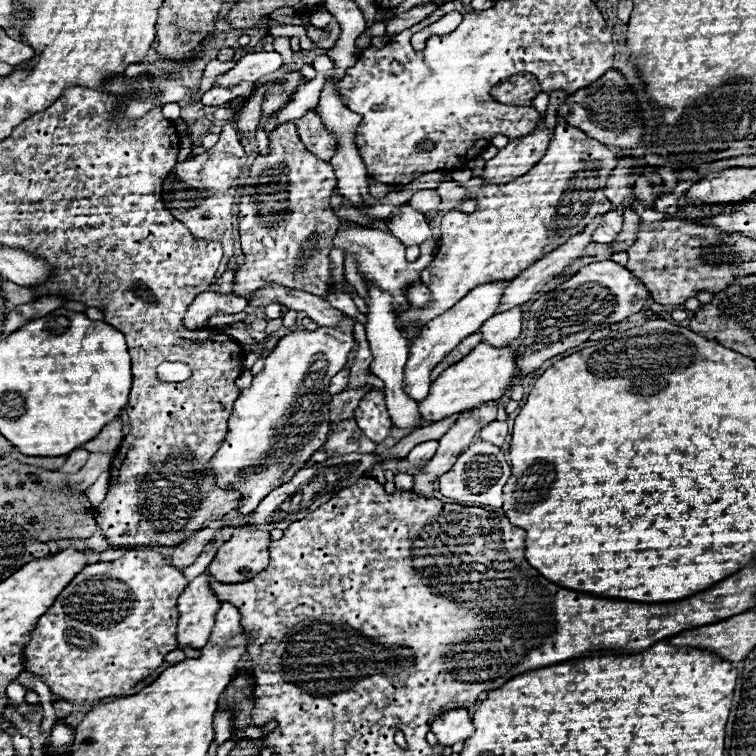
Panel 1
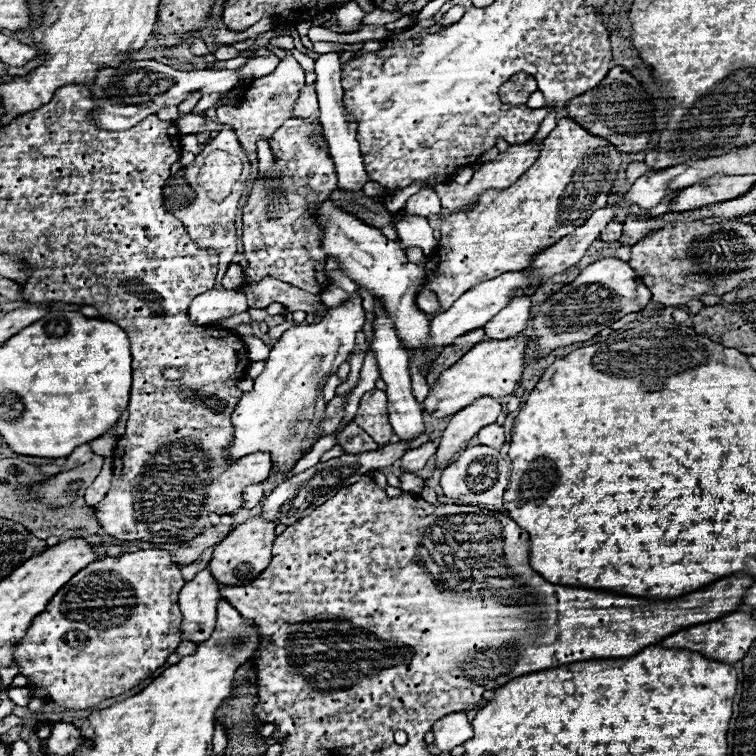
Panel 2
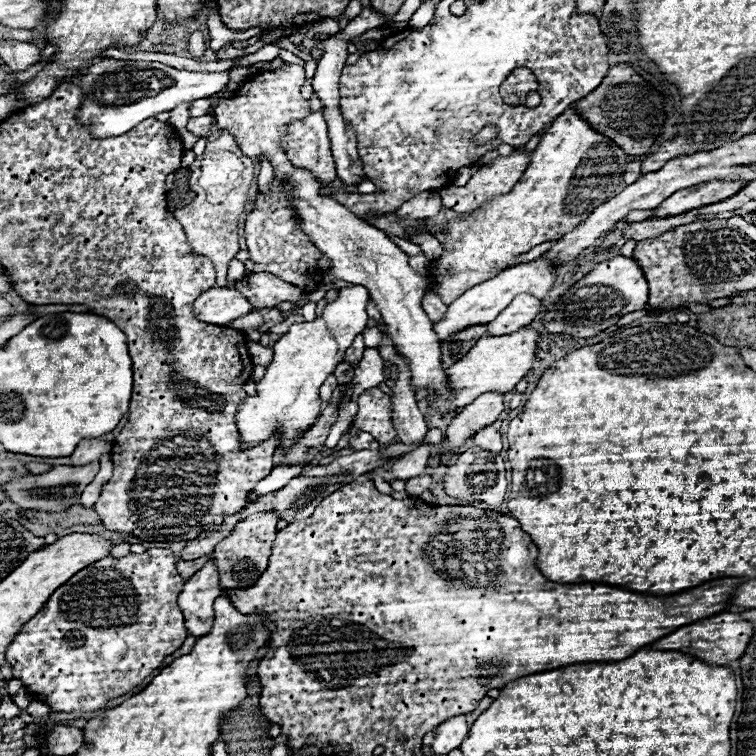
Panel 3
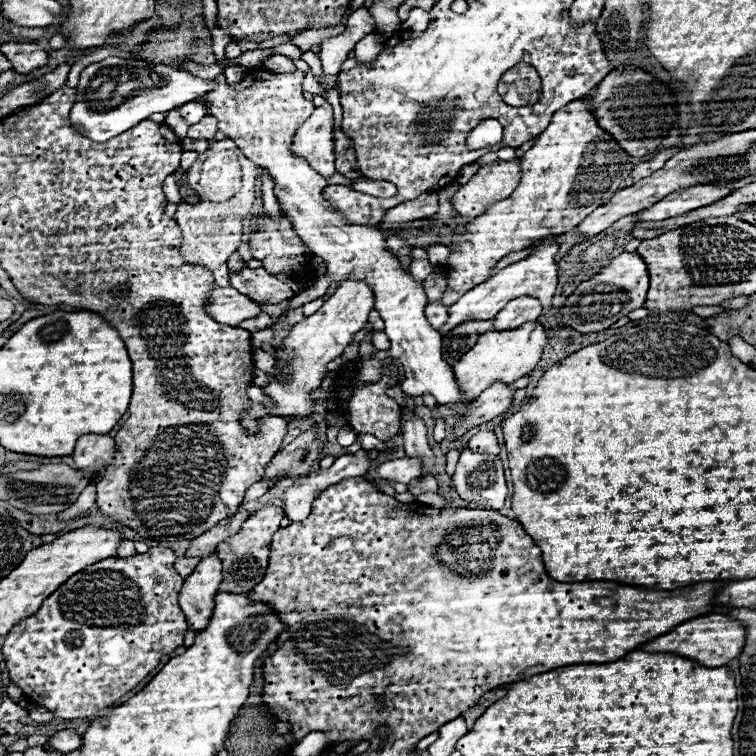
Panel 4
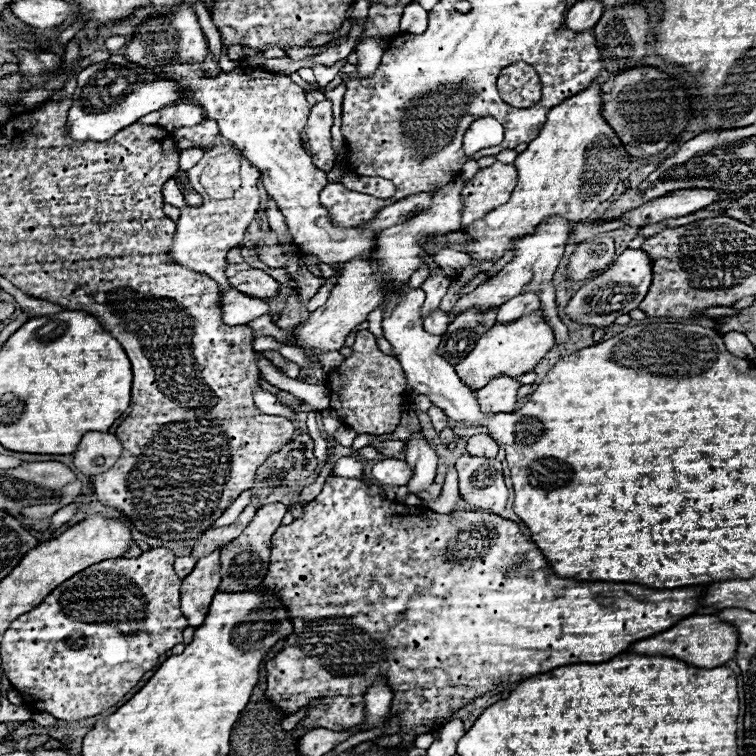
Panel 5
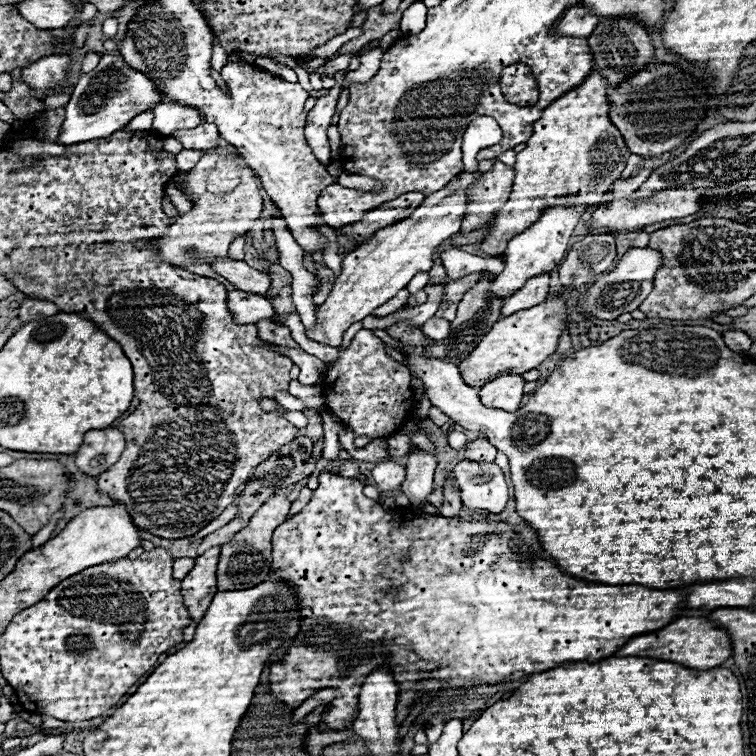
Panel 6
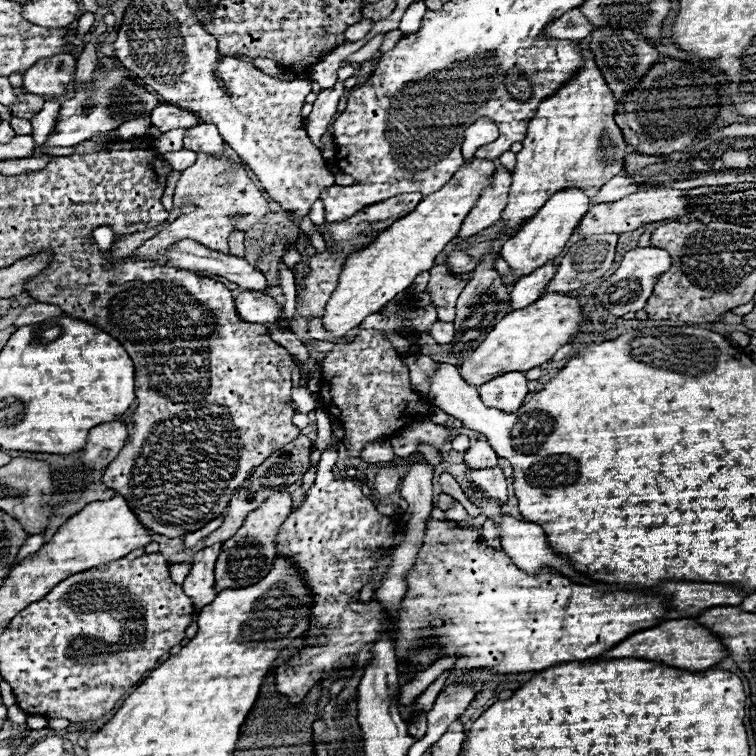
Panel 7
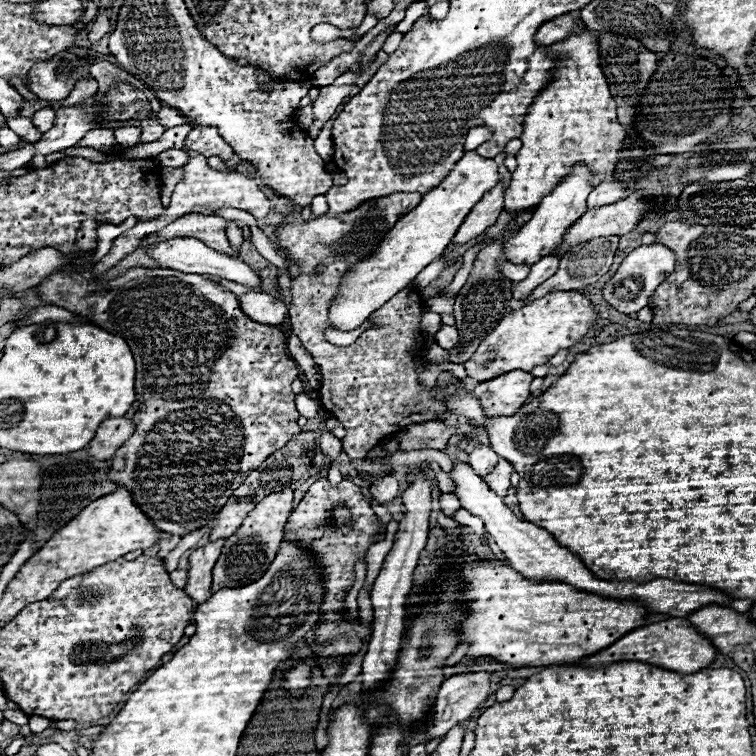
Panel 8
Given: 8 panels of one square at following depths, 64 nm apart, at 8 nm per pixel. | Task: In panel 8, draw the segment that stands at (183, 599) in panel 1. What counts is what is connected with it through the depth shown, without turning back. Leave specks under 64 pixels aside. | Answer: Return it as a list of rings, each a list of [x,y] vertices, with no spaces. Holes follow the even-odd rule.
[[[216,540],[190,554],[188,584],[184,586],[184,592],[196,604],[204,604],[212,596],[212,568],[220,556],[222,546],[224,546],[224,540]]]

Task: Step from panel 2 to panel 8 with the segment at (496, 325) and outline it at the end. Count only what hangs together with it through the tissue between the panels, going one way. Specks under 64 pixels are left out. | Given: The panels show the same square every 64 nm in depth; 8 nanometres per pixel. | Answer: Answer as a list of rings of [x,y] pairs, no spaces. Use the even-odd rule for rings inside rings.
[[[548,256],[548,258],[542,258],[540,262],[536,262],[536,266],[530,268],[530,274],[528,274],[524,280],[520,280],[518,286],[514,286],[512,298],[524,302],[524,300],[526,300],[524,296],[532,294],[532,290],[534,290],[536,286],[544,284],[552,274],[556,274],[558,262],[560,262],[558,256]]]

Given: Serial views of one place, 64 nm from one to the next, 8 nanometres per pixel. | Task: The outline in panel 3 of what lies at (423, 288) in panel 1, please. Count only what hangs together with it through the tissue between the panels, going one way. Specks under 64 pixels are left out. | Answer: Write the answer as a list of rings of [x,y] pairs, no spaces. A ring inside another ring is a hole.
[[[426,292],[424,294],[422,308],[430,316],[432,322],[438,322],[438,318],[444,318],[444,314],[446,314],[446,306],[440,302],[438,294],[434,294],[434,292]]]

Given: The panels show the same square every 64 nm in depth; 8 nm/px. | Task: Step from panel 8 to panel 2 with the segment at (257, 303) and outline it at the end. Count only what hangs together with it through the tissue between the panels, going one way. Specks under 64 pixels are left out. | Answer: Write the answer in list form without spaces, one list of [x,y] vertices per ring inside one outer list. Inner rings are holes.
[[[214,288],[194,298],[188,316],[190,322],[196,326],[206,326],[248,310],[246,296],[238,290],[222,290]]]

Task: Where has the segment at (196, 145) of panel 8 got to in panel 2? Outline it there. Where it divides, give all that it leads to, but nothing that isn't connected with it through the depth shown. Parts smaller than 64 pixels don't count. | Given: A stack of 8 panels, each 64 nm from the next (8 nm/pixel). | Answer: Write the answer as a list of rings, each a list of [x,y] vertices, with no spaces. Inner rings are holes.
[[[188,114],[188,116],[180,118],[176,122],[176,126],[178,126],[180,134],[198,134],[202,130],[202,126],[204,126],[204,118],[196,116],[196,114]]]

